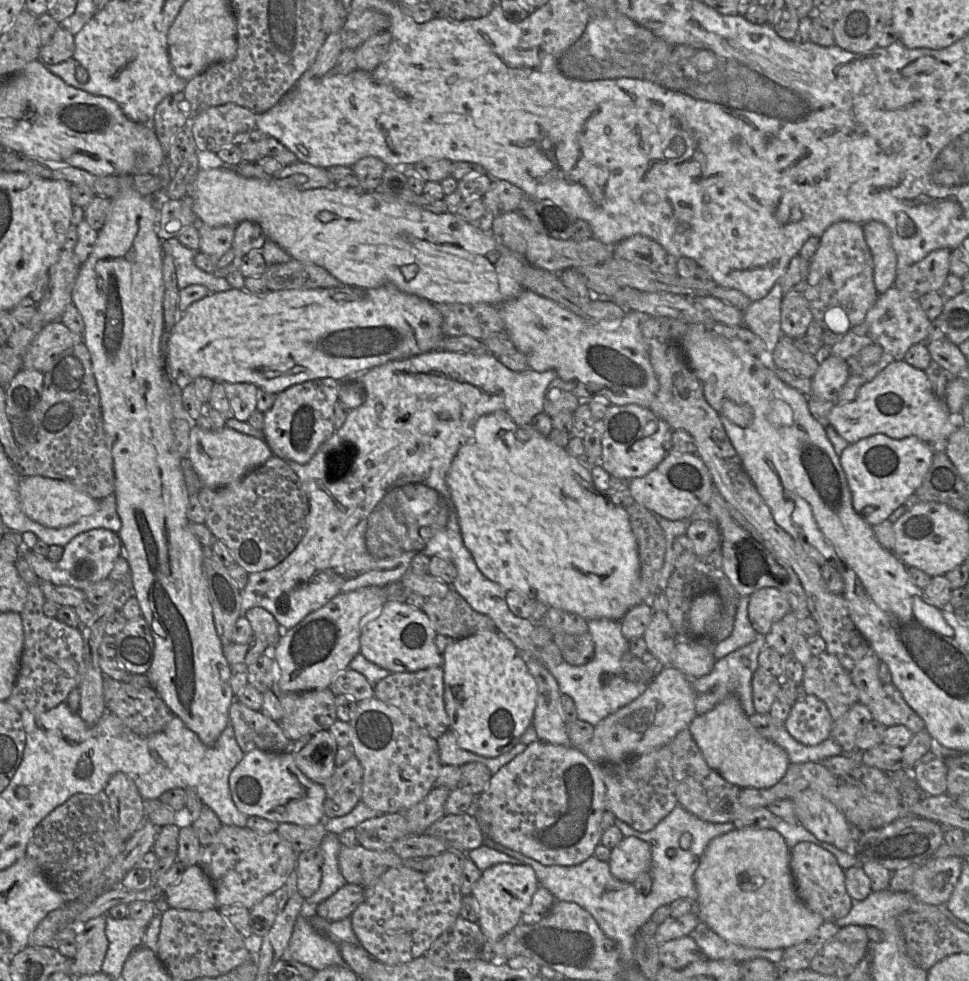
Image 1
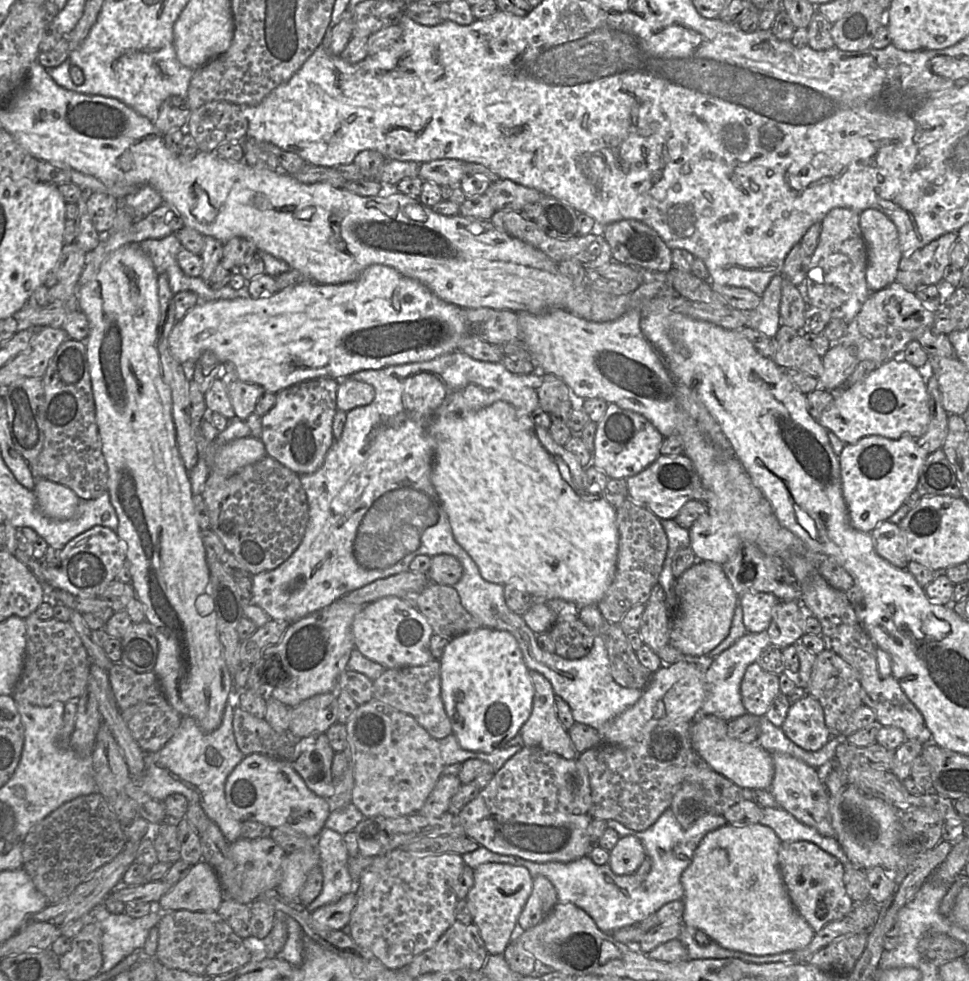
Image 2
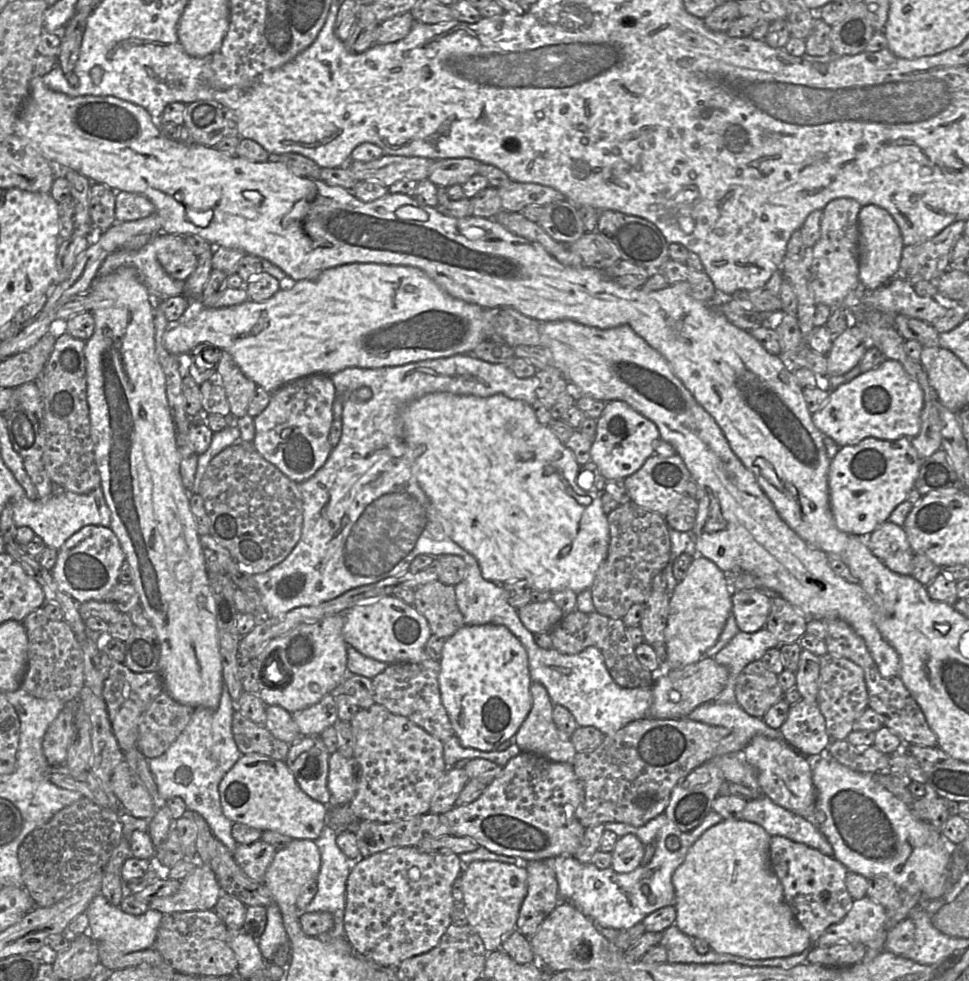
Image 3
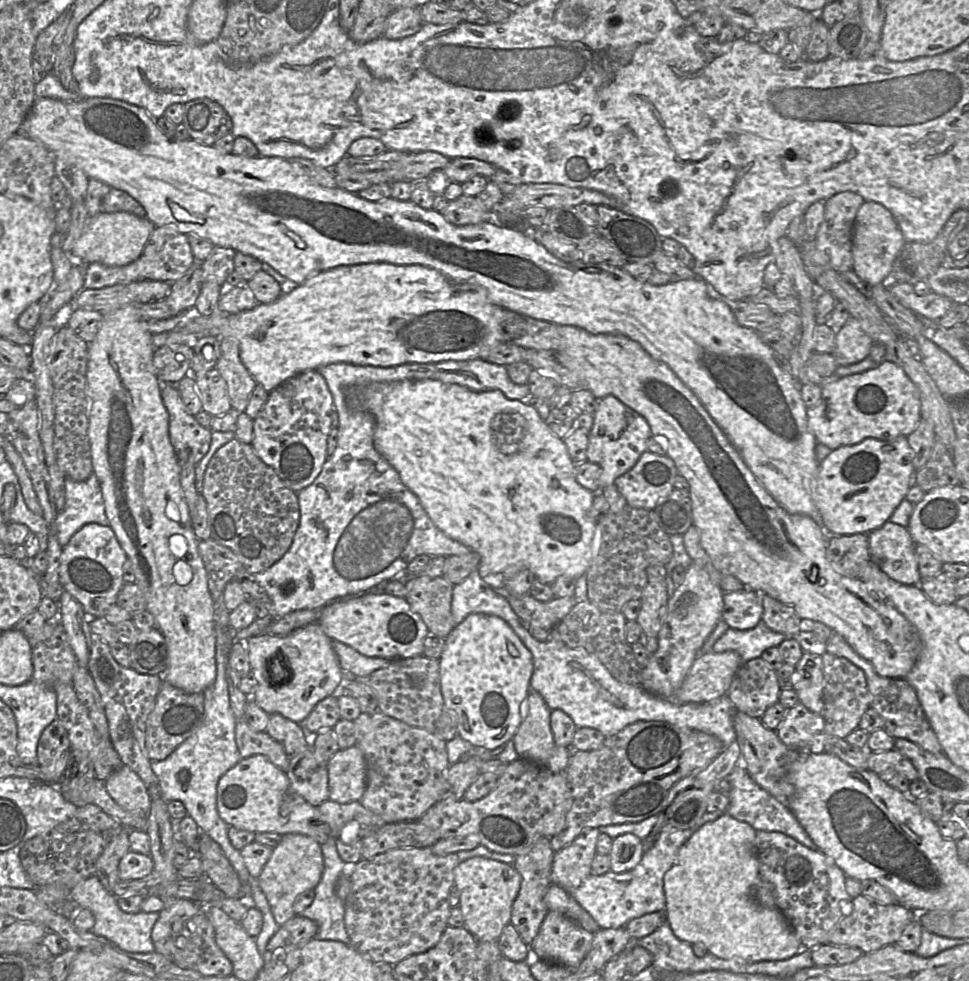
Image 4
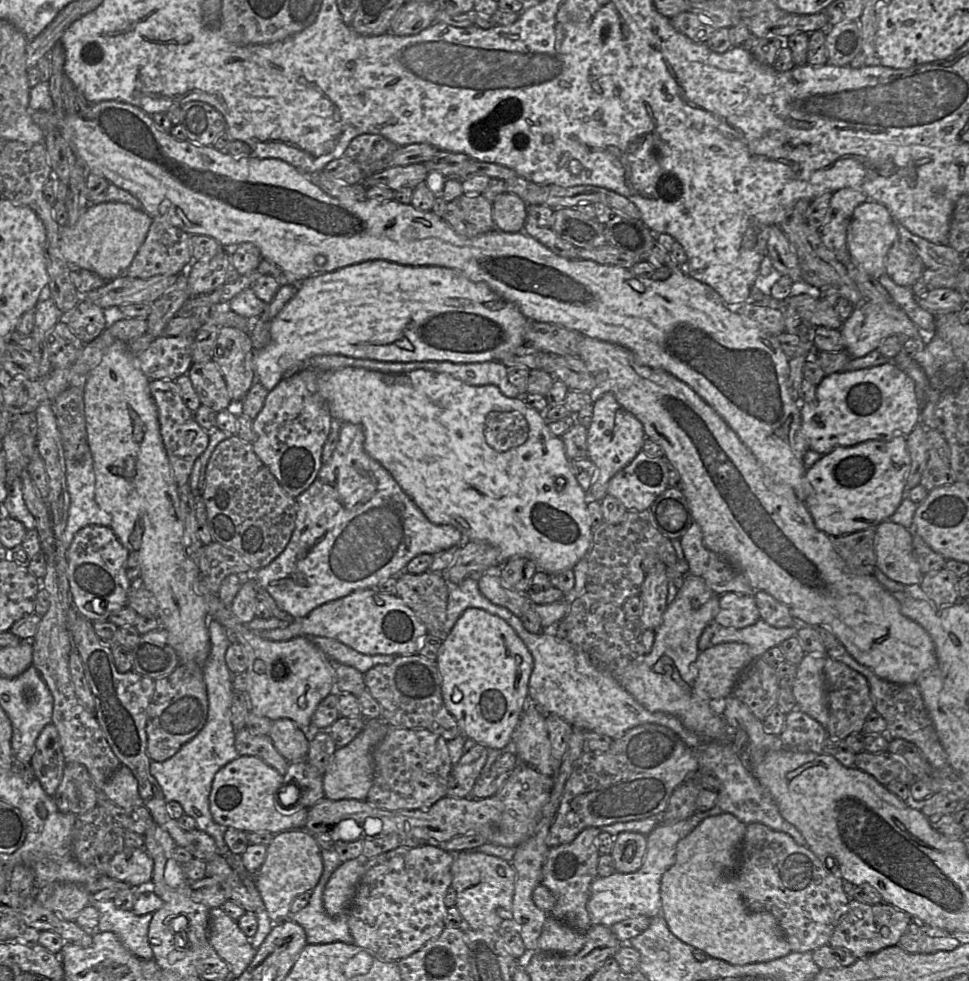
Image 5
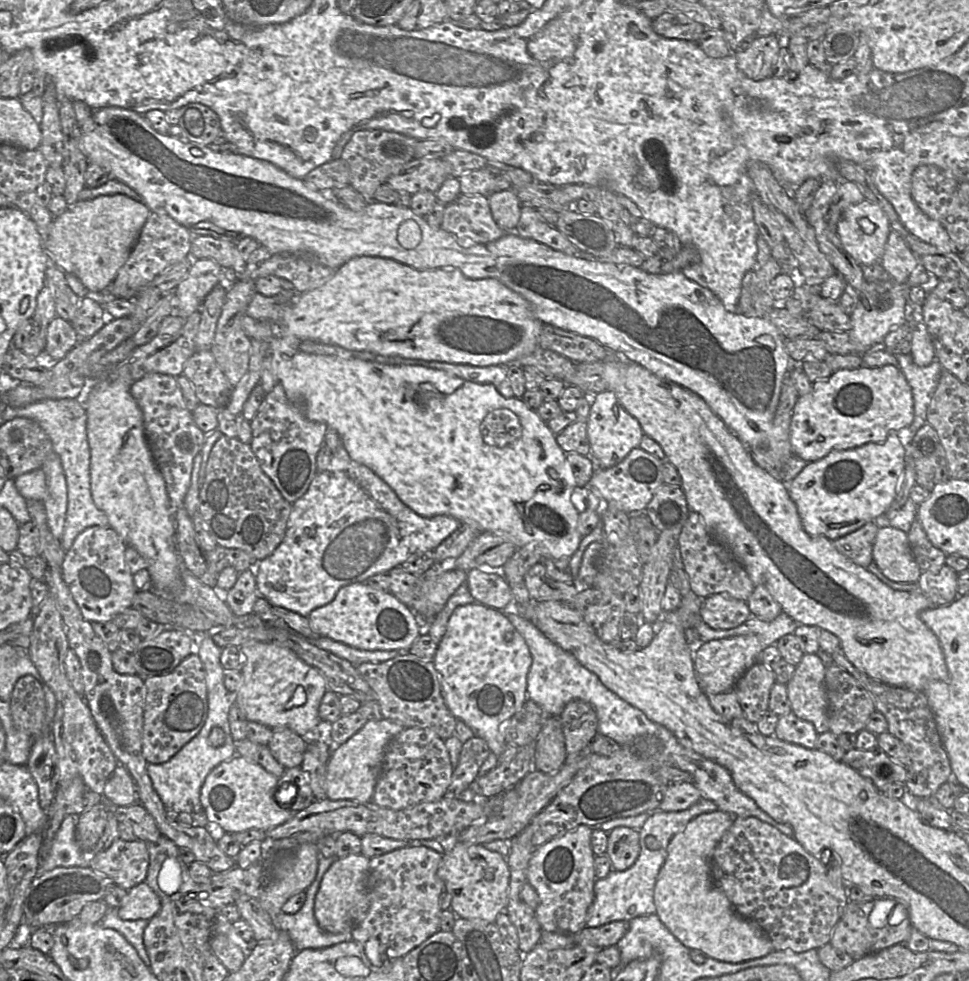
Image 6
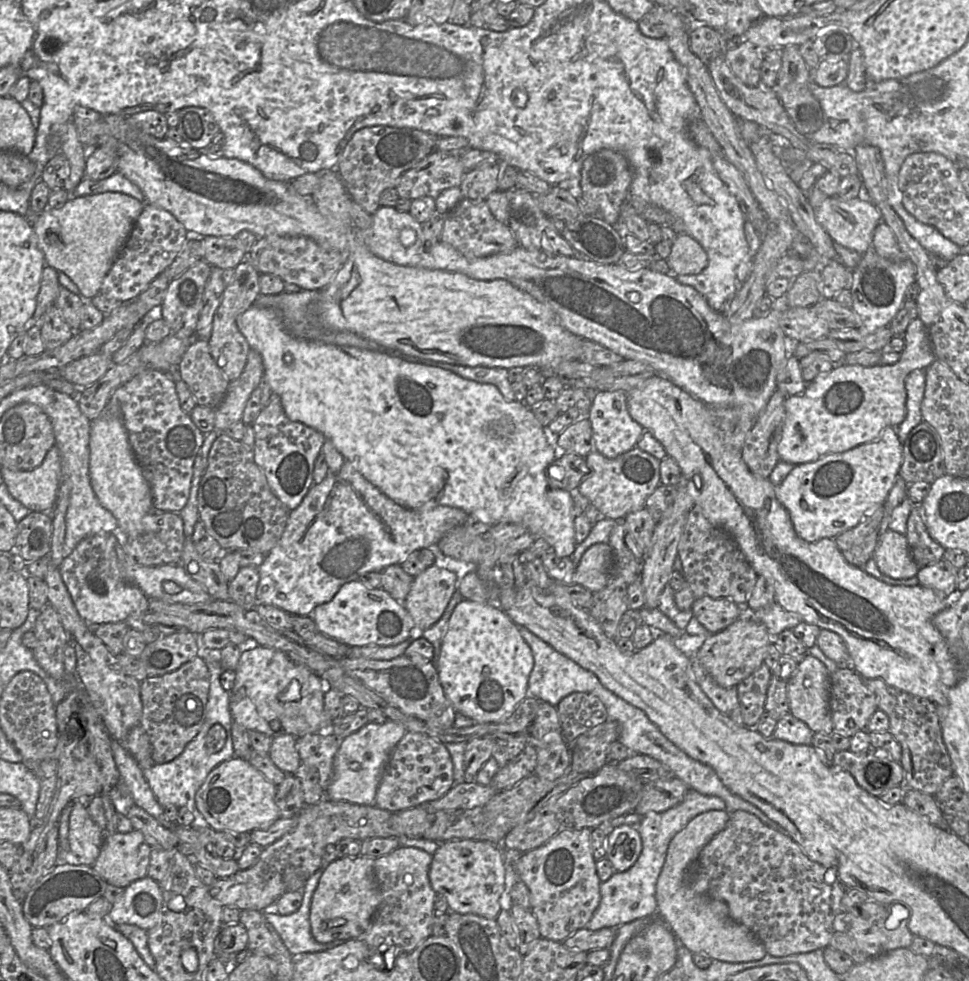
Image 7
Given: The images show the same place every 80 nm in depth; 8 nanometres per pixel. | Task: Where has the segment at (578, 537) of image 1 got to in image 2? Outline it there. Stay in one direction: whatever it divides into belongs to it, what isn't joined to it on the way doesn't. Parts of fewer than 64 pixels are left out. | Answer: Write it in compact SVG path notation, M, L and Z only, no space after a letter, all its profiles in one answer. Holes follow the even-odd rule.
M497 401L492 405L480 410L454 412L441 415L436 421L433 422L430 434L434 444L431 482L448 517L454 539L471 556L473 561L478 566L482 578L486 581L502 585L505 585L508 582L517 583L520 584L530 594L545 596L548 600L553 598L560 598L574 602L579 607L591 604L597 605L598 601L603 597L607 588L611 584L616 571L619 543L619 532L616 524L616 509L606 500L604 494L593 494L587 491L584 485L585 468L581 466L576 456L572 452L566 450L564 446L557 444L552 439L549 431L536 425L530 415L521 414L514 406L505 401Z

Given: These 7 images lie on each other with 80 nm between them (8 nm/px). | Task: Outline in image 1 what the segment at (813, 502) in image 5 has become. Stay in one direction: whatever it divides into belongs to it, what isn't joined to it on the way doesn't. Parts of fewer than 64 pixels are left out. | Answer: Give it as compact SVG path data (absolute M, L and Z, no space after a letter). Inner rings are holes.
M875 434L849 444L839 456L852 494L855 511L871 526L888 520L907 498L916 493L931 466L935 452L916 436L893 439Z

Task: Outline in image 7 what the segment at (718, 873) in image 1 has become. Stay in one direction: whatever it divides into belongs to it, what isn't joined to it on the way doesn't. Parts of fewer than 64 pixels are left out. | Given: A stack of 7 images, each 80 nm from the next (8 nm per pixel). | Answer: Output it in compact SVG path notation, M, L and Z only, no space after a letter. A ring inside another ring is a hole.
M726 810L700 813L670 840L656 882L657 916L672 930L679 943L692 953L732 963L761 960L767 954L764 944L746 926L731 918L727 904L692 887L692 881L698 875L701 850L725 828L729 816Z

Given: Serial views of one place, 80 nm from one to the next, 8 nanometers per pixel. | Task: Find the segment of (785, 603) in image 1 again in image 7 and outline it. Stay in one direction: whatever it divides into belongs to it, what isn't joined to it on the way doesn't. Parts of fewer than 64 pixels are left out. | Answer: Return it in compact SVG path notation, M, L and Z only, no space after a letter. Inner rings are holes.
M703 596L695 599L691 611L701 625L715 634L740 618L743 607L726 598Z

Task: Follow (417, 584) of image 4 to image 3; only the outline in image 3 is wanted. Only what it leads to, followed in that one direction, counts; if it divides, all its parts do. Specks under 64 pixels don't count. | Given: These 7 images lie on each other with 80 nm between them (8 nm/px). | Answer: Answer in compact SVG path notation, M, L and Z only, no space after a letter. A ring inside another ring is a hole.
M435 580L419 586L414 591L413 606L426 618L432 634L438 637L447 639L465 625L464 617L456 603L454 585Z

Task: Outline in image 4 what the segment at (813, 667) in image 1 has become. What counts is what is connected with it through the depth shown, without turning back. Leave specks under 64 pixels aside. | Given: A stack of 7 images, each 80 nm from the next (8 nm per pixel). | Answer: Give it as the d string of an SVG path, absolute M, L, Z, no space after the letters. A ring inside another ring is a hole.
M828 652L822 655L824 707L821 716L825 720L825 731L828 736L845 739L859 726L863 714L870 708L871 697L864 672L843 657Z

